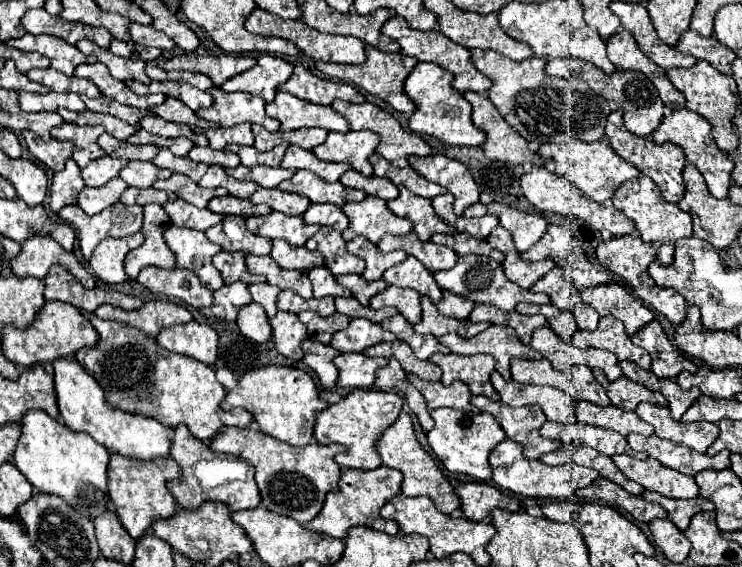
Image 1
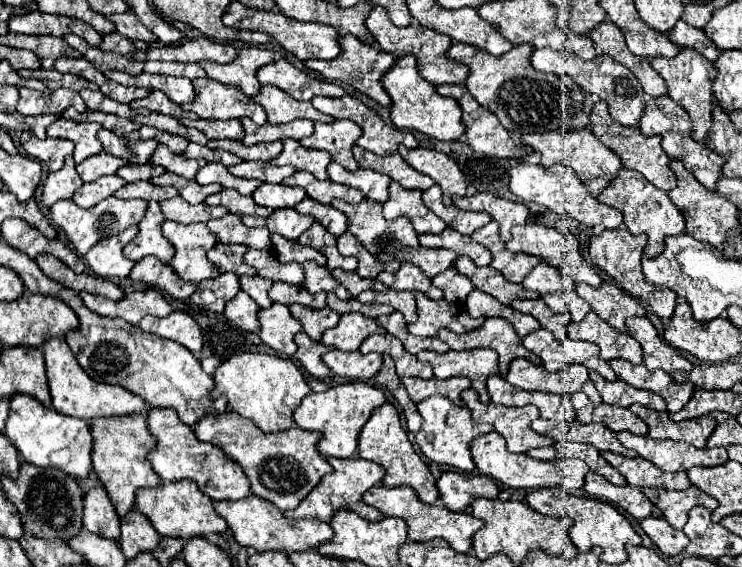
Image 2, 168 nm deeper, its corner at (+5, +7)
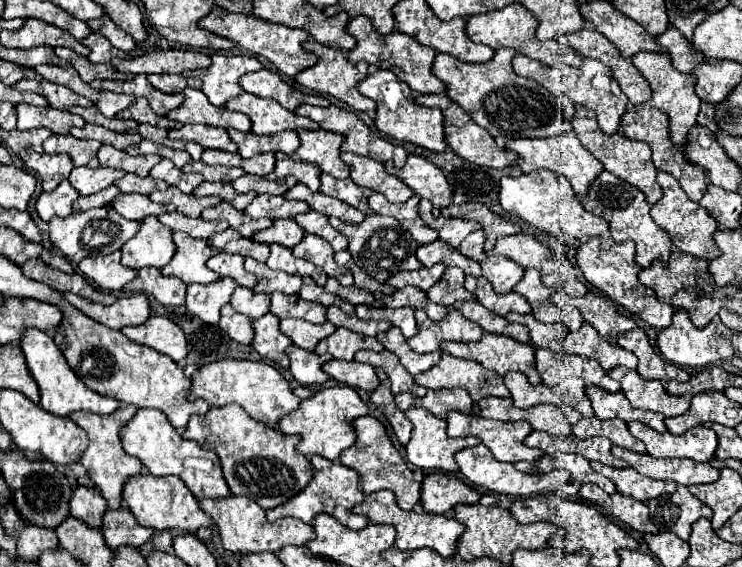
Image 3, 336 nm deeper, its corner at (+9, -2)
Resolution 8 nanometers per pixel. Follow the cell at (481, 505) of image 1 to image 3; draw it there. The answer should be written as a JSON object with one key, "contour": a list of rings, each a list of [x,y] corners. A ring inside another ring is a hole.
{"contour":[[[431,473],[421,483],[421,505],[427,513],[447,513],[455,503],[477,503],[479,493],[461,479],[445,473]]]}

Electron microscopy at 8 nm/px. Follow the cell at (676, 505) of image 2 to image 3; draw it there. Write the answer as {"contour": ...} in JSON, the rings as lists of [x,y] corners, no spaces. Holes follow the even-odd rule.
{"contour":[[[677,485],[677,491],[671,495],[647,501],[647,507],[651,513],[651,521],[661,531],[671,531],[685,541],[689,539],[691,525],[697,519],[711,519],[711,509],[705,507],[685,485]]]}

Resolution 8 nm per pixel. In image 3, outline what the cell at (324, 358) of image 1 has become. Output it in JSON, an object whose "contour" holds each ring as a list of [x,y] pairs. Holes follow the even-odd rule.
{"contour":[[[289,345],[285,353],[289,355],[289,361],[291,361],[289,371],[299,385],[307,385],[307,387],[309,385],[323,385],[329,379],[329,375],[321,369],[321,365],[331,357],[299,349],[297,345]]]}

